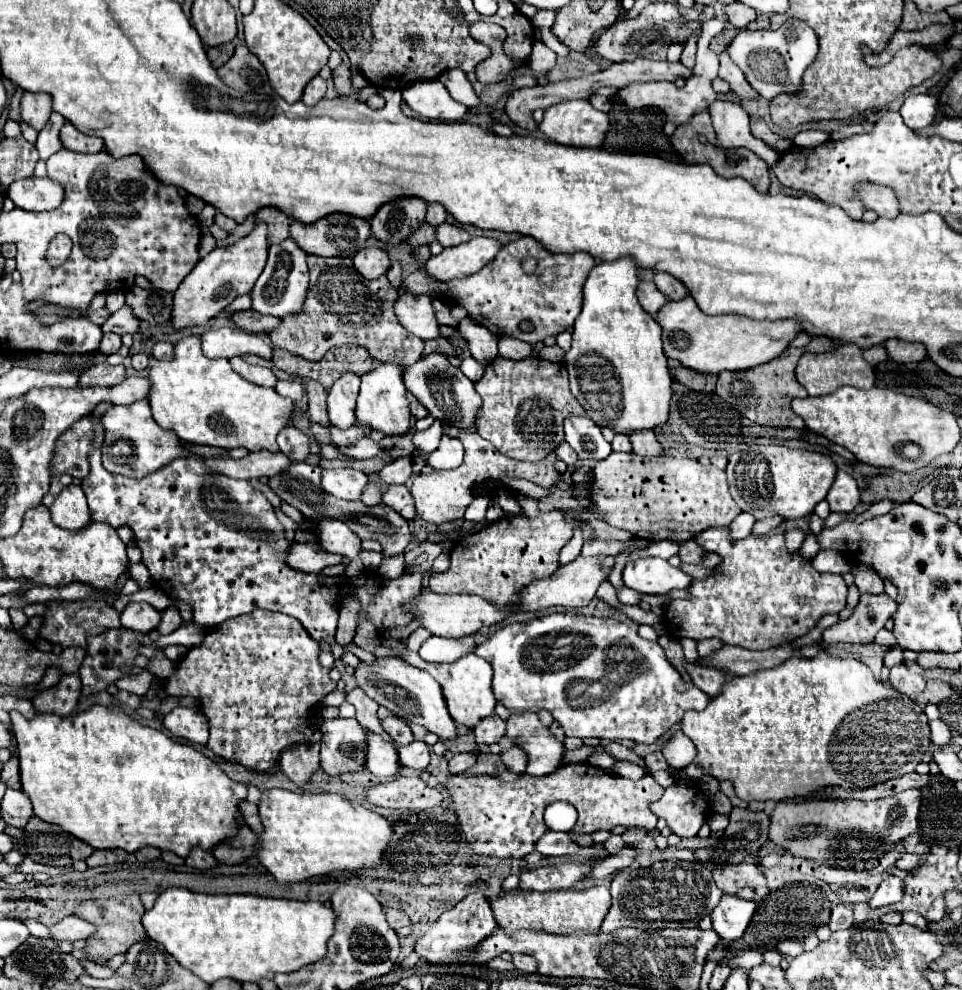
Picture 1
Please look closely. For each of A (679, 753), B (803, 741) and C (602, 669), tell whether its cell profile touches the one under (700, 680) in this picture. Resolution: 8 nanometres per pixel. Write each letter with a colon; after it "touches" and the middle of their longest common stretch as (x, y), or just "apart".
A: apart
B: touches (721, 690)
C: touches (701, 690)

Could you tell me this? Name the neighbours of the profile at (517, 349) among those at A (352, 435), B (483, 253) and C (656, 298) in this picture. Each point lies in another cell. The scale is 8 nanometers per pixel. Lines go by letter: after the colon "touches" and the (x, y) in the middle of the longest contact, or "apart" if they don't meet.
A: apart
B: apart
C: apart

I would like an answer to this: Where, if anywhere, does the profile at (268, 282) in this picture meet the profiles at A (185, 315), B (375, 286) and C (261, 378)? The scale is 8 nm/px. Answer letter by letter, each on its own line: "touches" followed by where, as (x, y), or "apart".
A: touches (262, 271)
B: touches (307, 292)
C: apart

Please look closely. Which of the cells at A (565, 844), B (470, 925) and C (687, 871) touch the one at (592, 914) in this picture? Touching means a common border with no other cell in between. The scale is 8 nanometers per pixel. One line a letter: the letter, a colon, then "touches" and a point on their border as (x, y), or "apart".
A: apart
B: touches (493, 914)
C: touches (607, 910)

